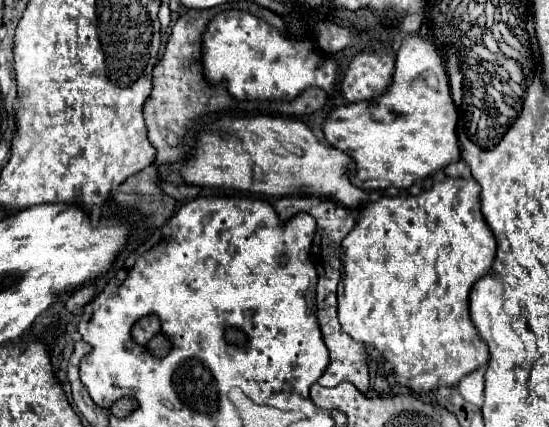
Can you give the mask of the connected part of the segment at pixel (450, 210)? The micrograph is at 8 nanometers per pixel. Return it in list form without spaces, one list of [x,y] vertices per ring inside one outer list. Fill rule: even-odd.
[[[445,178],[443,182],[435,182],[429,190],[425,190],[417,196],[383,196],[375,202],[367,202],[361,208],[359,222],[343,238],[345,276],[343,276],[343,296],[339,296],[339,322],[353,340],[375,346],[377,350],[383,352],[383,356],[391,364],[395,364],[395,376],[397,376],[399,384],[403,384],[415,392],[431,392],[437,386],[455,386],[463,376],[477,370],[481,364],[489,362],[487,344],[479,336],[479,332],[473,326],[471,316],[469,316],[469,290],[481,276],[485,276],[485,272],[489,272],[493,258],[495,258],[495,250],[497,250],[497,242],[479,208],[479,184],[475,182],[475,178]]]

